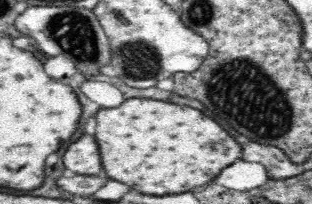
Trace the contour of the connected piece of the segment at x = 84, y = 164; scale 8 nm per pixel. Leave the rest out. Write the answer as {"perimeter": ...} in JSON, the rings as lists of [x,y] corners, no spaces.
{"perimeter":[[[84,134],[68,146],[64,154],[64,164],[74,174],[104,174],[96,138],[90,134]]]}

